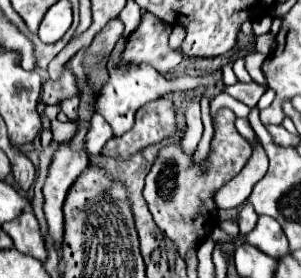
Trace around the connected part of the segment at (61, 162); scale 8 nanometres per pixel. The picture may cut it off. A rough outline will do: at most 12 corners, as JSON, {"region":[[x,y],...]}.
{"region":[[80,131],[54,153],[44,185],[44,213],[50,235],[60,249],[62,205],[70,185],[88,167]]}

